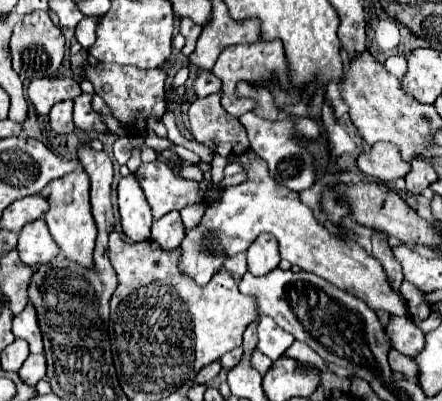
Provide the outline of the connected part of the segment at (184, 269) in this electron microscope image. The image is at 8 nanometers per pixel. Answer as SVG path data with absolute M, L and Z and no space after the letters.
M252 150L240 154L236 160L244 164L248 180L240 186L224 188L220 198L208 204L200 224L186 230L178 258L178 268L184 276L192 278L198 286L204 286L218 270L222 270L228 256L236 256L248 250L248 246L262 232L268 232L278 240L280 256L290 264L318 274L336 288L364 300L372 310L386 310L388 314L408 316L404 298L400 298L400 294L388 286L386 274L376 258L372 258L360 244L342 240L338 234L330 234L330 230L314 218L312 210L300 202L298 192L280 186L268 174L268 164L262 158L256 158Z

